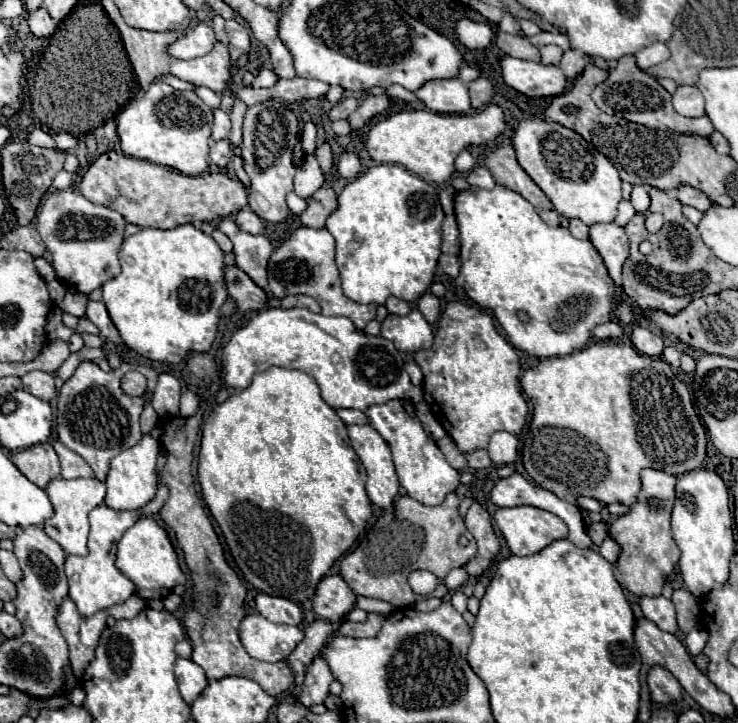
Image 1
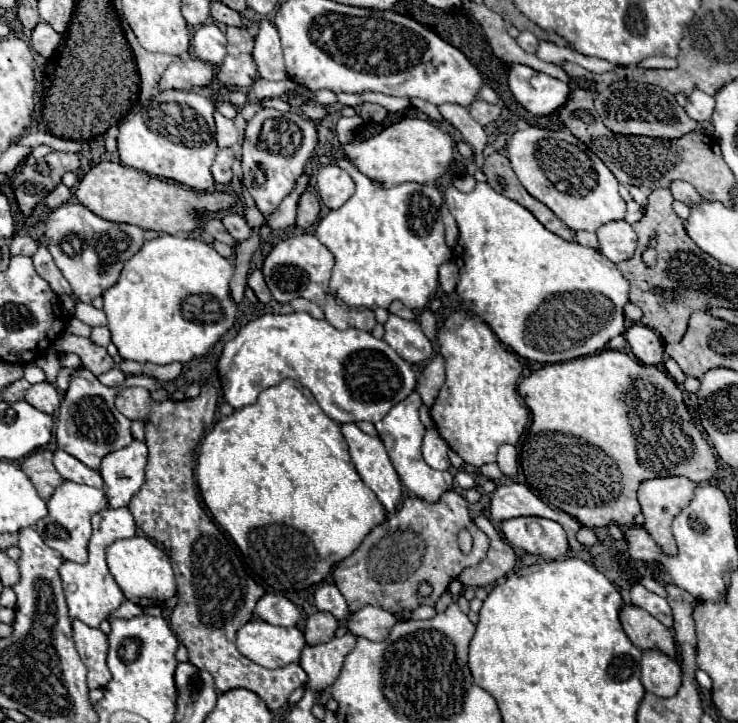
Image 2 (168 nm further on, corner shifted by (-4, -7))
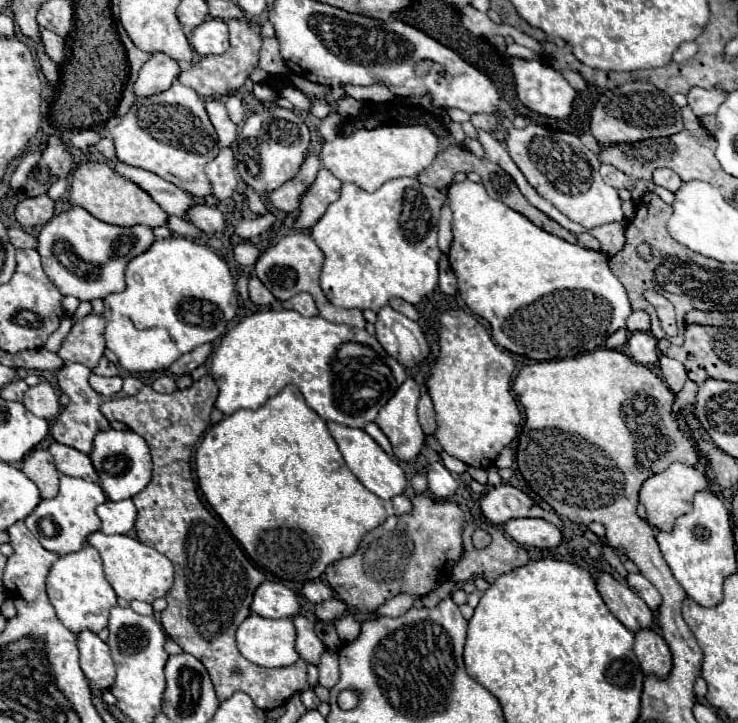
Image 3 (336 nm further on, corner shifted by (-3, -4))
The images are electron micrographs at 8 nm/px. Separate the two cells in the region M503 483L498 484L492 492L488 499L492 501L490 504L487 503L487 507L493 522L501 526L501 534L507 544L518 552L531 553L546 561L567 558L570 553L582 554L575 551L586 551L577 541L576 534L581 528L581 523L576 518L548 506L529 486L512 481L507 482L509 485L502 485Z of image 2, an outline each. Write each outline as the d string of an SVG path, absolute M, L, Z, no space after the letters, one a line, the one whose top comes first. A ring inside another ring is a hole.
M512 481L507 482L509 485L502 485L503 483L498 484L488 499L492 499L492 501L490 504L487 503L494 523L499 524L507 519L523 516L550 519L560 523L566 531L570 553L582 554L575 551L586 551L586 548L577 541L576 534L581 528L581 523L576 518L564 513L564 511L548 506L529 486Z
M523 516L499 523L507 544L516 551L537 555L542 560L560 560L570 555L566 531L556 521Z

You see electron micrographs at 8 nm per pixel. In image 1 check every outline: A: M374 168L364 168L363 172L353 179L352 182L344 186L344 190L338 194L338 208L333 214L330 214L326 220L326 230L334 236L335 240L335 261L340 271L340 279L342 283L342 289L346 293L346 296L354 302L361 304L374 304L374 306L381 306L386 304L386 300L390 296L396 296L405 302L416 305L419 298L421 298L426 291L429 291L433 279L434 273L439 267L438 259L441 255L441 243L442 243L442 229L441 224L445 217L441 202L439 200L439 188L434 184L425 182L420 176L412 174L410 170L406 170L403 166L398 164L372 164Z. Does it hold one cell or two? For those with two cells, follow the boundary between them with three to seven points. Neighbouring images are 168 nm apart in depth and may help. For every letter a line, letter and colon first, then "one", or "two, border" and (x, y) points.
A: one

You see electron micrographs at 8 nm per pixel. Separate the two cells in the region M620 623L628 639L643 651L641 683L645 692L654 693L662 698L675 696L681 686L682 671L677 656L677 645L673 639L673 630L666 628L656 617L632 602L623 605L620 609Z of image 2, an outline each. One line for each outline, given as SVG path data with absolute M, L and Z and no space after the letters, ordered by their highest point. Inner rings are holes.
M632 602L620 609L620 623L628 639L641 651L660 649L673 659L678 659L677 645L673 639L673 630L662 625L648 611Z
M660 649L642 652L641 683L645 692L657 697L675 696L681 686L681 664L678 659L669 657Z

